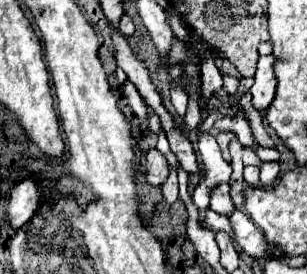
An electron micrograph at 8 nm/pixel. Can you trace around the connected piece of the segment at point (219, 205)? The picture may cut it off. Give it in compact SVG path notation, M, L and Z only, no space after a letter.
M222 183L212 191L212 199L210 199L210 209L214 209L216 213L222 215L230 215L234 211L232 199L230 199L230 185Z

